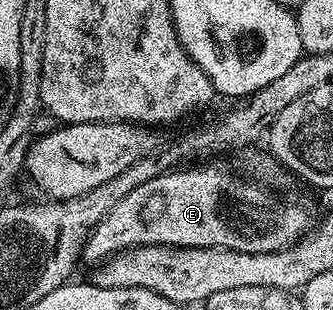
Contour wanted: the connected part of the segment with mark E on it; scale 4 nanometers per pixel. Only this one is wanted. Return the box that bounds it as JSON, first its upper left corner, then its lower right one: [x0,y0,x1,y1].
[81,164,311,266]

